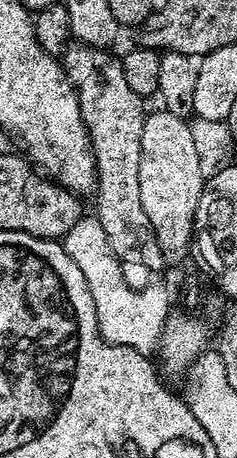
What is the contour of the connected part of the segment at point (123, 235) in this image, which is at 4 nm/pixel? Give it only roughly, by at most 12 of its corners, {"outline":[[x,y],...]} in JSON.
{"outline":[[61,57],[97,162],[97,210],[124,268],[167,267],[139,191],[147,114],[117,57]]}

